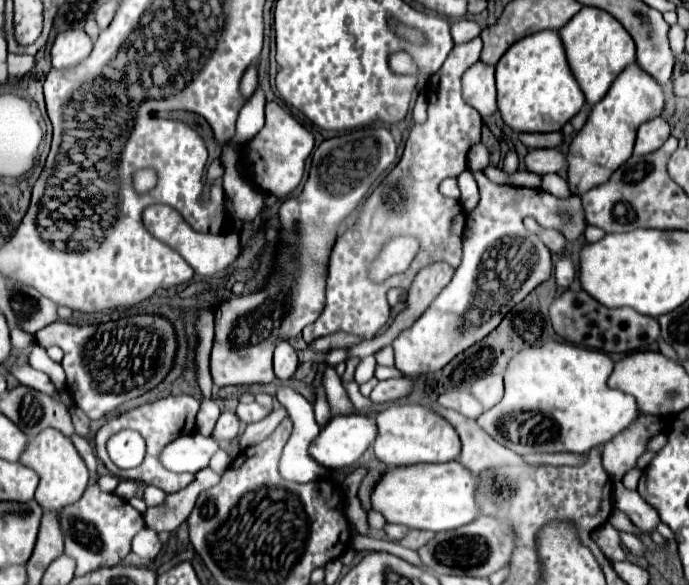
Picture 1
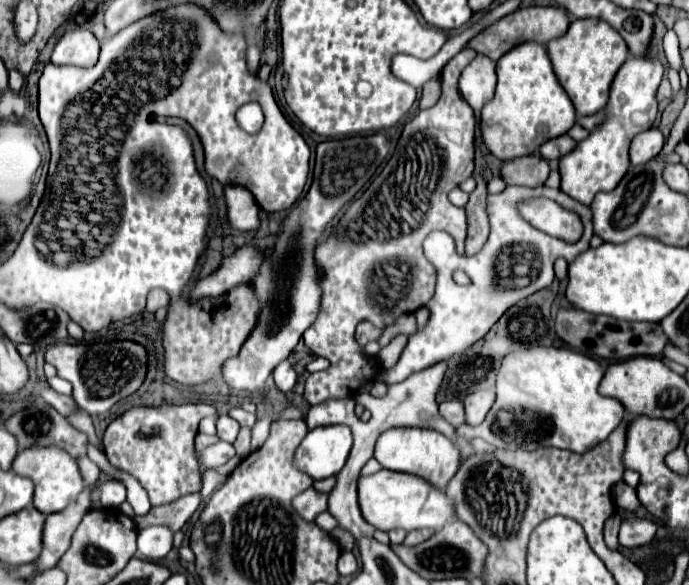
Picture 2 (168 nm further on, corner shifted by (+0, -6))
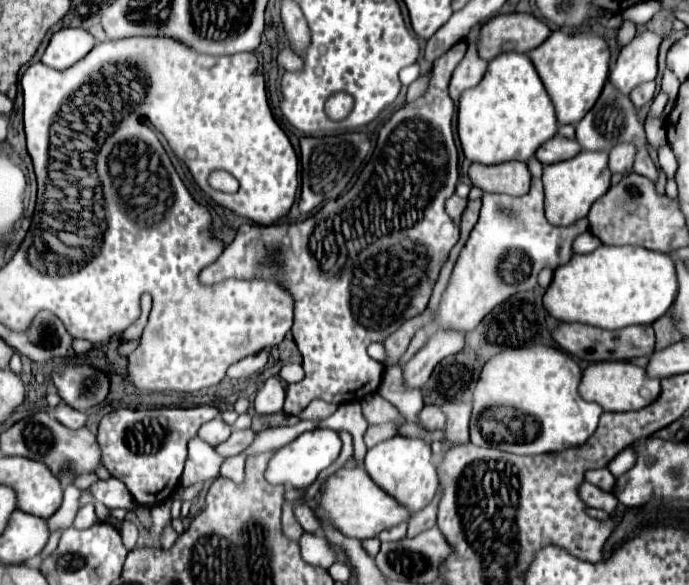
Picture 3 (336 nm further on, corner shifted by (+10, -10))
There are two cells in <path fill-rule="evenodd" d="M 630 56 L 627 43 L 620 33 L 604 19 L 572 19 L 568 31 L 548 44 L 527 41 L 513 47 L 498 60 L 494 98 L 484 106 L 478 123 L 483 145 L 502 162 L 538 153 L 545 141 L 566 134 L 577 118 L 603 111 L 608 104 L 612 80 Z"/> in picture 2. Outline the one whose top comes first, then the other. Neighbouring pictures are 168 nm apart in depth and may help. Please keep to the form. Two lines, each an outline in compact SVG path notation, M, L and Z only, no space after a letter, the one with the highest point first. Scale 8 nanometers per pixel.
M572 19L568 31L546 44L556 76L575 104L577 118L603 111L608 104L612 80L630 56L620 33L604 19Z
M527 41L498 60L494 98L484 106L478 123L483 145L502 162L538 153L545 141L566 134L577 122L575 104L559 82L546 44Z

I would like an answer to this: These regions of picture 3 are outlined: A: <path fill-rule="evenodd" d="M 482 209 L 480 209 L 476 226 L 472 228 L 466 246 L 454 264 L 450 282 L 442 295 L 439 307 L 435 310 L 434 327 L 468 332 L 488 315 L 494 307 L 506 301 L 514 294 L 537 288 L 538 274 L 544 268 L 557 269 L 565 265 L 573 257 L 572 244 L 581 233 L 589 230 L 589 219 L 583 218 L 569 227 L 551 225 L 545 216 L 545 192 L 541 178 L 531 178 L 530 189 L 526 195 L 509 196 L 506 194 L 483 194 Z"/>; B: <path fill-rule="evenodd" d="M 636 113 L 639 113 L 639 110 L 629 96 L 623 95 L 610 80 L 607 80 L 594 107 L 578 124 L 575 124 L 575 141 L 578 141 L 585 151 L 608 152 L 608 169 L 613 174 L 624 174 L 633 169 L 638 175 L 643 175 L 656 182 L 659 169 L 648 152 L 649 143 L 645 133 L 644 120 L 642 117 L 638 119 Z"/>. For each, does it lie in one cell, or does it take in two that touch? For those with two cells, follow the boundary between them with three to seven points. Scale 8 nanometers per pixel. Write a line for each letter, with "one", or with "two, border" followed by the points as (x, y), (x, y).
A: one
B: two, border (608, 152), (618, 142), (629, 143), (634, 148), (633, 168)

